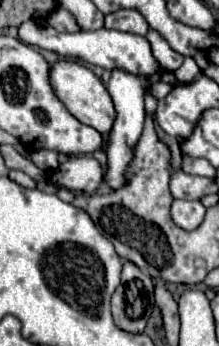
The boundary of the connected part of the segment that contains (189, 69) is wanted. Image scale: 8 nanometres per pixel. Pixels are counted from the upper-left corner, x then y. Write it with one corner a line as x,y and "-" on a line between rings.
186,58
184,64
174,72
178,84
190,84
198,74
200,74
200,66
196,64
194,58

